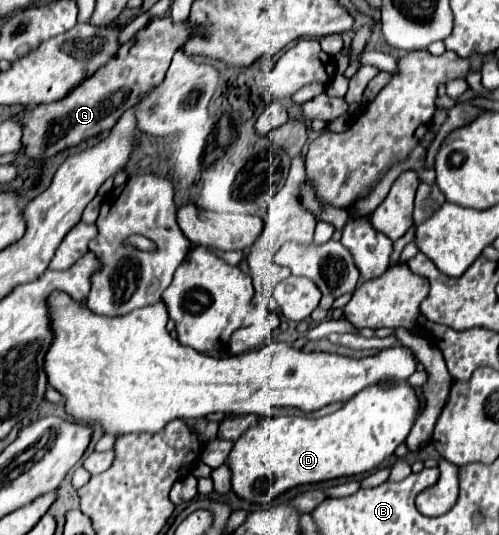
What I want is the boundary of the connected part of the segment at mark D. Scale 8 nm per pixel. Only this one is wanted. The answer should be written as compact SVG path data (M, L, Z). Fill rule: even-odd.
M404 381L388 389L370 385L342 409L326 417L280 415L260 419L242 433L226 459L232 473L232 491L254 505L270 505L282 493L308 483L362 475L388 459L406 441L420 411L414 389Z

